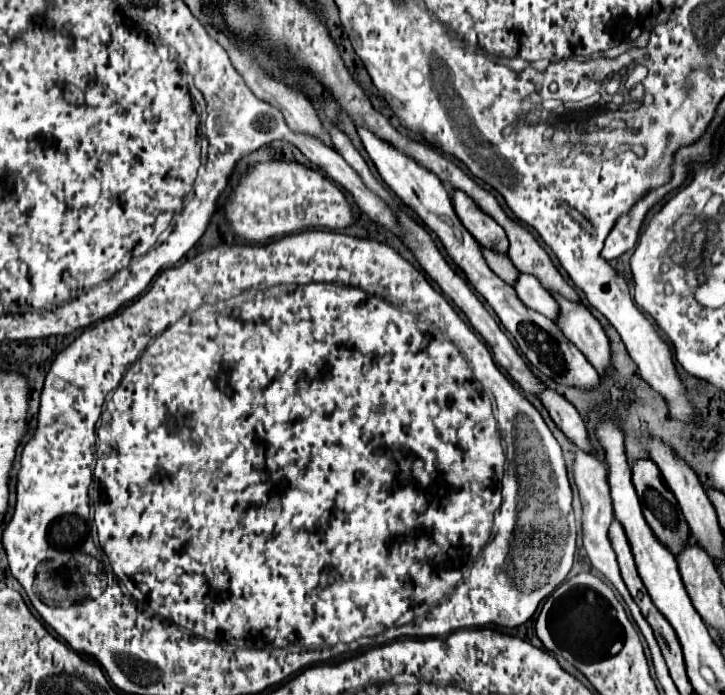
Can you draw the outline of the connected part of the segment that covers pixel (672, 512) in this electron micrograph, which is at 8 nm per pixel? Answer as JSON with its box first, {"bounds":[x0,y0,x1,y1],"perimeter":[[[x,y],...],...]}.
{"bounds":[632,458,688,552],"perimeter":[[[648,458],[634,460],[634,464],[632,464],[632,484],[636,488],[636,494],[638,494],[640,504],[642,504],[644,518],[650,524],[652,532],[658,536],[658,540],[662,540],[674,552],[674,548],[678,548],[678,544],[682,544],[682,536],[686,536],[688,524],[686,524],[686,520],[684,520],[684,516],[678,508],[678,502],[676,502],[674,494],[670,492],[670,488],[662,480],[662,474],[660,474],[658,466]]]}

